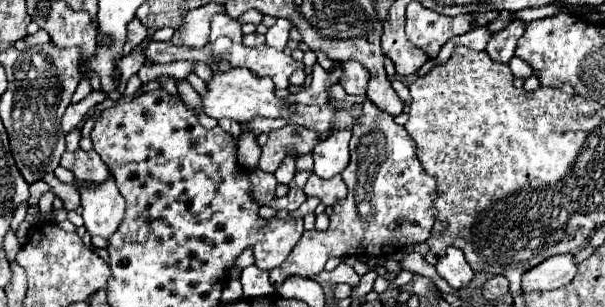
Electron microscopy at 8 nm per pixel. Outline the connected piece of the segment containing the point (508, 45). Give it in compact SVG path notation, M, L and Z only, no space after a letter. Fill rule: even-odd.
M513 21L511 25L507 25L503 31L495 33L487 45L487 53L491 59L497 59L499 63L507 63L511 57L513 57L513 51L515 51L515 45L517 45L517 39L523 35L527 23L525 21Z

